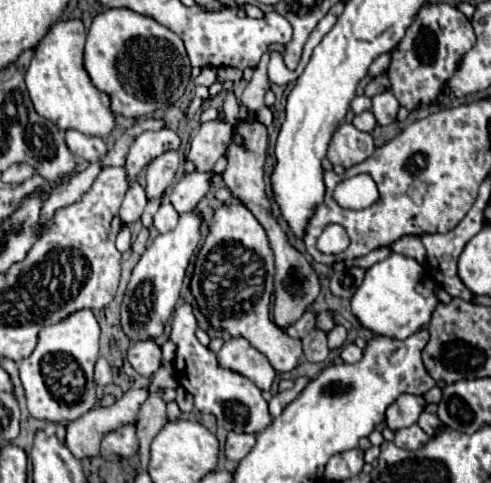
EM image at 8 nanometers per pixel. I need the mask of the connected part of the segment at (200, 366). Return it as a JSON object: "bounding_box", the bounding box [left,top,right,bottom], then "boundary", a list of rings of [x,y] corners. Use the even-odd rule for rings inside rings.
{"bounding_box":[170,305,272,435],"boundary":[[[180,305],[174,313],[174,323],[170,333],[170,339],[178,345],[174,367],[180,385],[194,395],[198,411],[212,413],[218,419],[218,425],[222,425],[226,431],[252,433],[252,435],[262,433],[272,423],[272,417],[268,413],[268,403],[264,401],[262,391],[250,379],[230,369],[222,369],[216,361],[216,355],[208,347],[202,347],[194,337],[194,333],[196,333],[196,319],[192,315],[192,309],[190,305]]]}

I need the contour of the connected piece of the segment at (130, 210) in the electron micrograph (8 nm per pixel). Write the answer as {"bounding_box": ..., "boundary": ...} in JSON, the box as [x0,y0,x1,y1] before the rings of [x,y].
{"bounding_box":[120,183,148,225],"boundary":[[[134,183],[128,189],[128,193],[126,193],[124,201],[122,201],[122,207],[120,207],[120,219],[122,219],[122,223],[130,225],[130,223],[138,221],[142,217],[146,201],[148,201],[148,197],[144,193],[144,187],[140,187],[138,183]]]}

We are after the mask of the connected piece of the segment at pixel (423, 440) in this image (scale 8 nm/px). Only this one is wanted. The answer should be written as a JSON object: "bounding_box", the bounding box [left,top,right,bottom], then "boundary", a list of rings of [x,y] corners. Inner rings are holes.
{"bounding_box":[394,425,430,451],"boundary":[[[410,425],[410,427],[404,427],[404,429],[396,431],[394,445],[402,447],[402,449],[408,449],[408,451],[414,451],[418,447],[424,447],[428,443],[428,439],[430,437],[418,425]]]}

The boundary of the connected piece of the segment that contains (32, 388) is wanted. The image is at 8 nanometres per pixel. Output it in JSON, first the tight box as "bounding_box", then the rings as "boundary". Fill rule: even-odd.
{"bounding_box":[20,309,100,421],"boundary":[[[90,309],[74,311],[50,327],[42,327],[38,333],[38,345],[20,363],[20,379],[26,391],[28,409],[36,419],[46,421],[74,421],[94,407],[96,383],[94,363],[98,359],[98,337],[100,327]]]}

